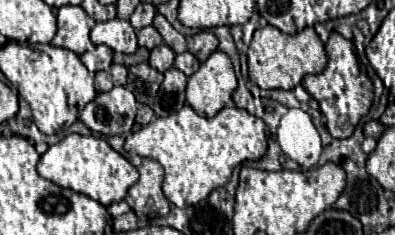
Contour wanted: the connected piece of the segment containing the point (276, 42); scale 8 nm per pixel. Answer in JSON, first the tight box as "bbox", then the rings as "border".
{"bbox":[248,25,326,89],"border":[[[266,25],[254,31],[248,49],[248,71],[250,79],[260,89],[294,89],[306,75],[320,73],[326,67],[326,51],[314,27],[306,27],[294,35],[282,33],[280,29]]]}

